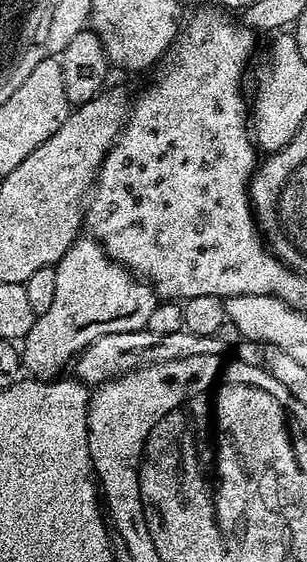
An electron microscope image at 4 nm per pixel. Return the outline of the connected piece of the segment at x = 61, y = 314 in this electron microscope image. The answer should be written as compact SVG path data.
M78 238L63 254L56 264L55 294L51 306L34 319L31 330L26 334L19 348L24 371L33 378L57 378L62 375L65 363L72 361L78 352L82 352L95 338L103 334L123 334L147 329L147 318L159 302L159 297L144 280L138 278L119 262L115 262L105 253L105 247L92 238Z

